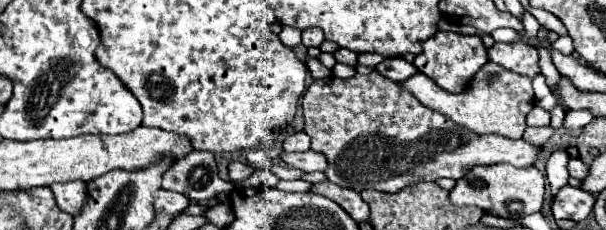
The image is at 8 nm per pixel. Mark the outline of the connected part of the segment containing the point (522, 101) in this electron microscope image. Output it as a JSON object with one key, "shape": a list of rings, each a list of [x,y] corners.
{"shape":[[[492,61],[482,65],[482,69],[474,75],[470,85],[462,93],[442,91],[424,73],[414,73],[406,81],[402,81],[402,87],[408,93],[412,93],[424,107],[446,115],[460,127],[466,127],[478,135],[498,133],[498,135],[504,135],[510,139],[520,139],[526,129],[526,115],[534,107],[534,91],[532,91],[530,77],[508,71],[502,65],[492,63]]]}

